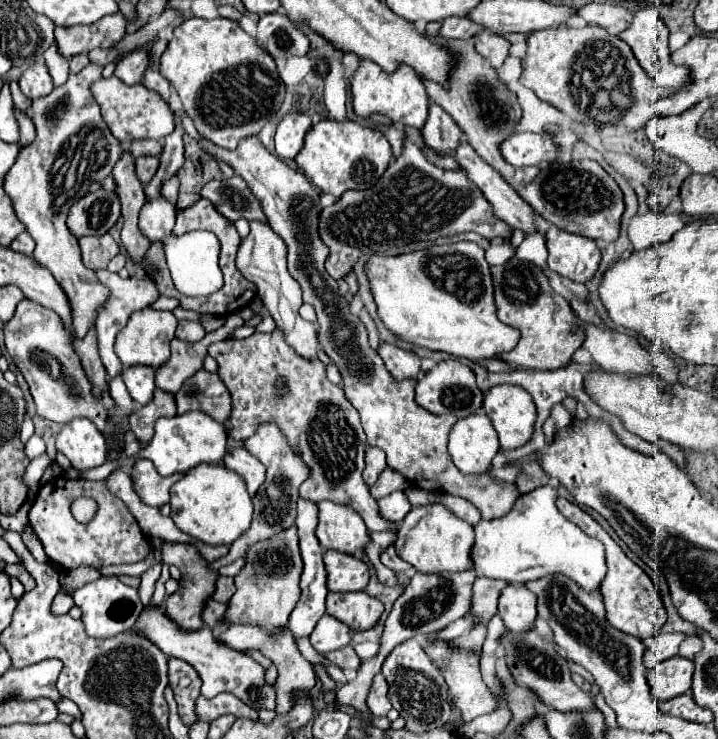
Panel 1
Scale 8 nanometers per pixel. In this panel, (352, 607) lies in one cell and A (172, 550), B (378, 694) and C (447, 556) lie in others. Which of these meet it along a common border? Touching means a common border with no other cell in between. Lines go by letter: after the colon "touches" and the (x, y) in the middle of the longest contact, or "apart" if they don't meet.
A: apart
B: apart
C: apart

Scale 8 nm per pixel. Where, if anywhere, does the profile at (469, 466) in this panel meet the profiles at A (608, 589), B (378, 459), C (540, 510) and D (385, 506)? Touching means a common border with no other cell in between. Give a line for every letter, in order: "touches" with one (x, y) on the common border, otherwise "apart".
A: apart
B: apart
C: apart
D: apart

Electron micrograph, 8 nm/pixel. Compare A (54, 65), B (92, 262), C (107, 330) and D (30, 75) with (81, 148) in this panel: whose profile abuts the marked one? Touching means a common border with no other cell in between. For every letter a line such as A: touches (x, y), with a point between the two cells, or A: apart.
A: touches (64, 82)
B: touches (81, 257)
C: touches (105, 299)
D: touches (45, 95)

